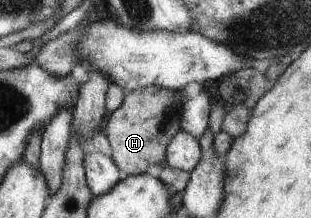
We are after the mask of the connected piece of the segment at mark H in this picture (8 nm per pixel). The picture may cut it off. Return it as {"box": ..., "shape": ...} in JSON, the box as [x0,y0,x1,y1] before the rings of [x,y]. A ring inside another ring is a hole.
{"box":[104,86,184,177],"shape":[[[146,86],[127,92],[122,105],[106,117],[104,128],[112,146],[111,158],[124,171],[124,177],[144,174],[166,162],[167,145],[182,130],[179,116],[184,90]]]}

